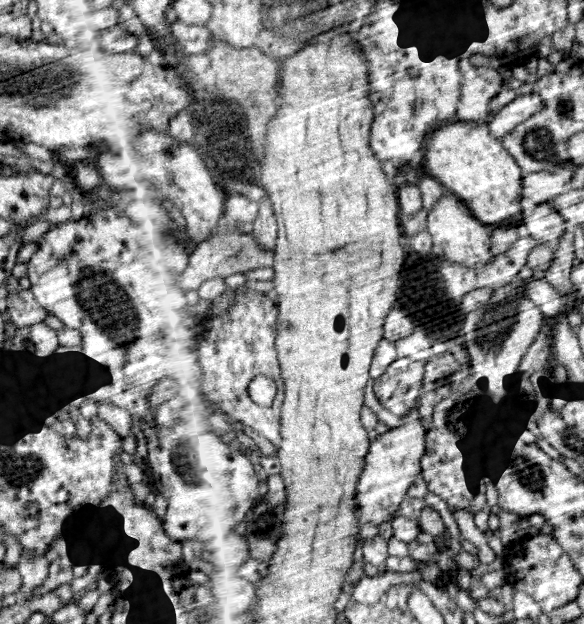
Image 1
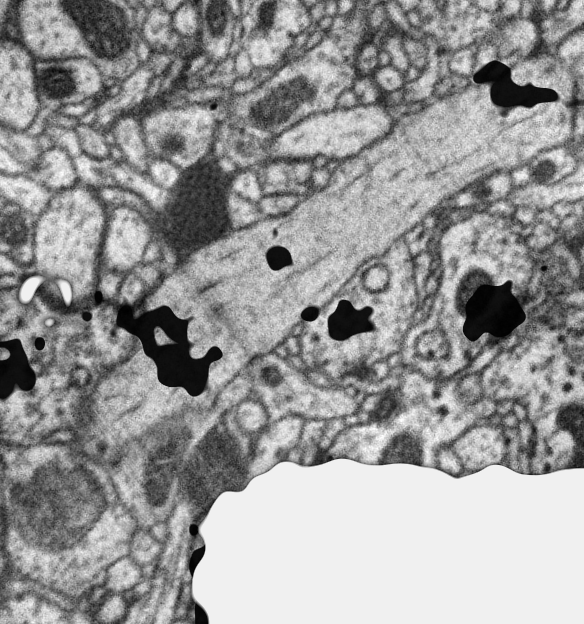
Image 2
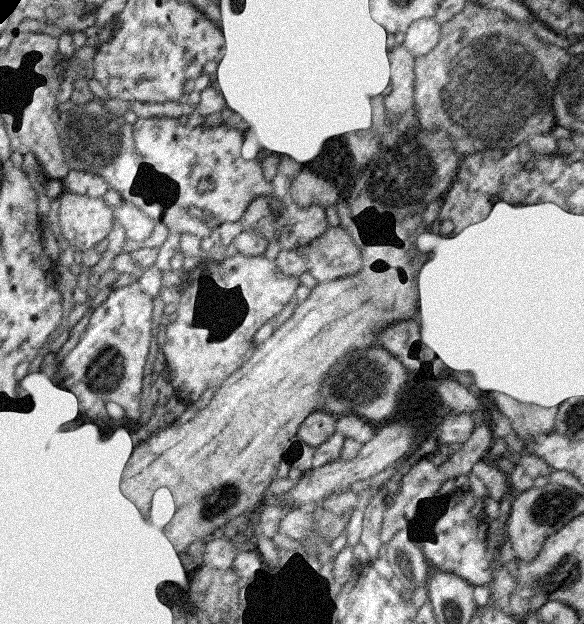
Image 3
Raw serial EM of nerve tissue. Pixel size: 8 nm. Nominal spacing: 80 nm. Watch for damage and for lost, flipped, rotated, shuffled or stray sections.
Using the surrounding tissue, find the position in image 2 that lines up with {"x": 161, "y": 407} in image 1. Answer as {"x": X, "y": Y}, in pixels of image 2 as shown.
{"x": 446, "y": 356}

